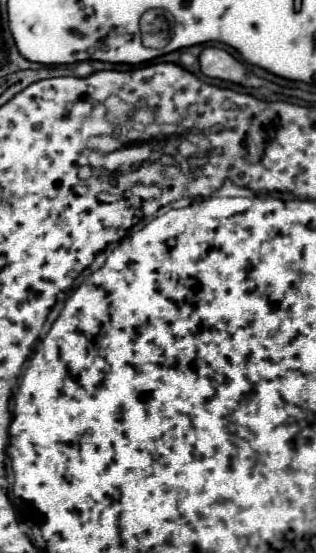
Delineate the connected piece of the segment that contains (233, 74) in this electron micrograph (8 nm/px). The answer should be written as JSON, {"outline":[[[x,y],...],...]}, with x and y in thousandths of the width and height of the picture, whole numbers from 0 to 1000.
{"outline":[[[674,83],[649,87],[630,101],[630,116],[636,116],[636,130],[661,141],[693,141],[744,152],[769,152],[782,141],[775,119],[756,108],[744,108],[718,90],[699,87],[674,87]]]}

